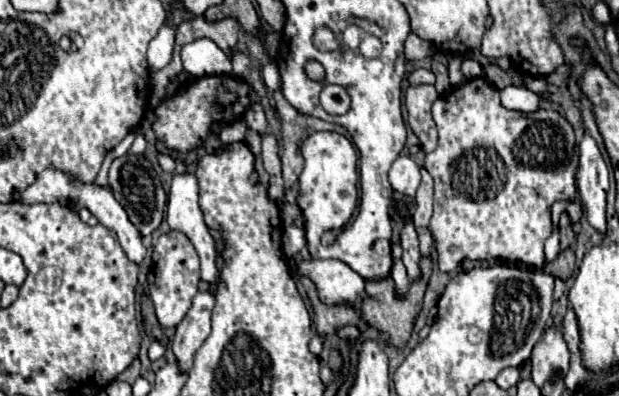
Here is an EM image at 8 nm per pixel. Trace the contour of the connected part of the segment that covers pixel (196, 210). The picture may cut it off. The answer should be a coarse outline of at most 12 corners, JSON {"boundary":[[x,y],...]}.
{"boundary":[[194,172],[174,174],[166,220],[190,238],[202,280],[216,288],[216,244]]}

